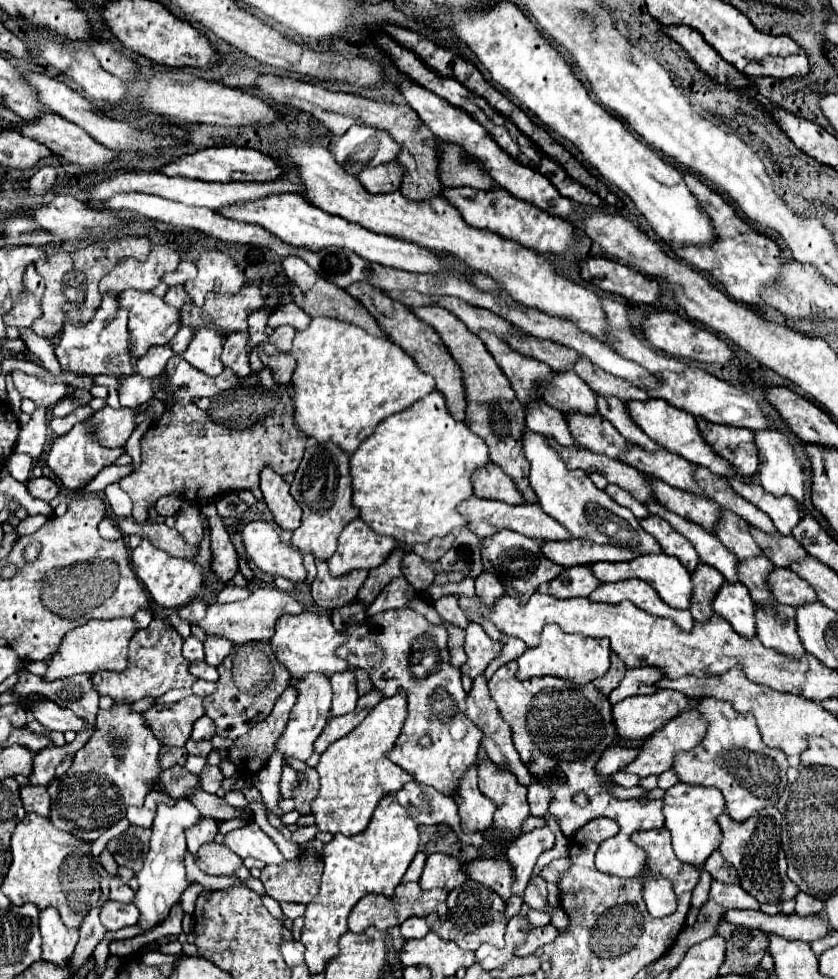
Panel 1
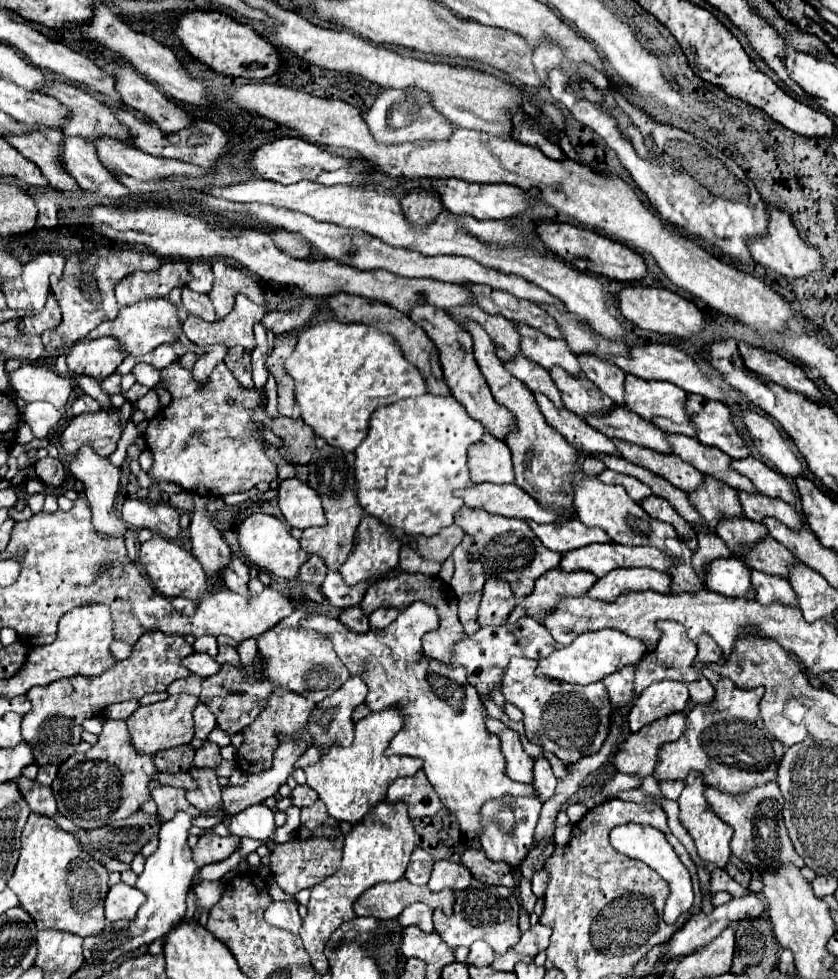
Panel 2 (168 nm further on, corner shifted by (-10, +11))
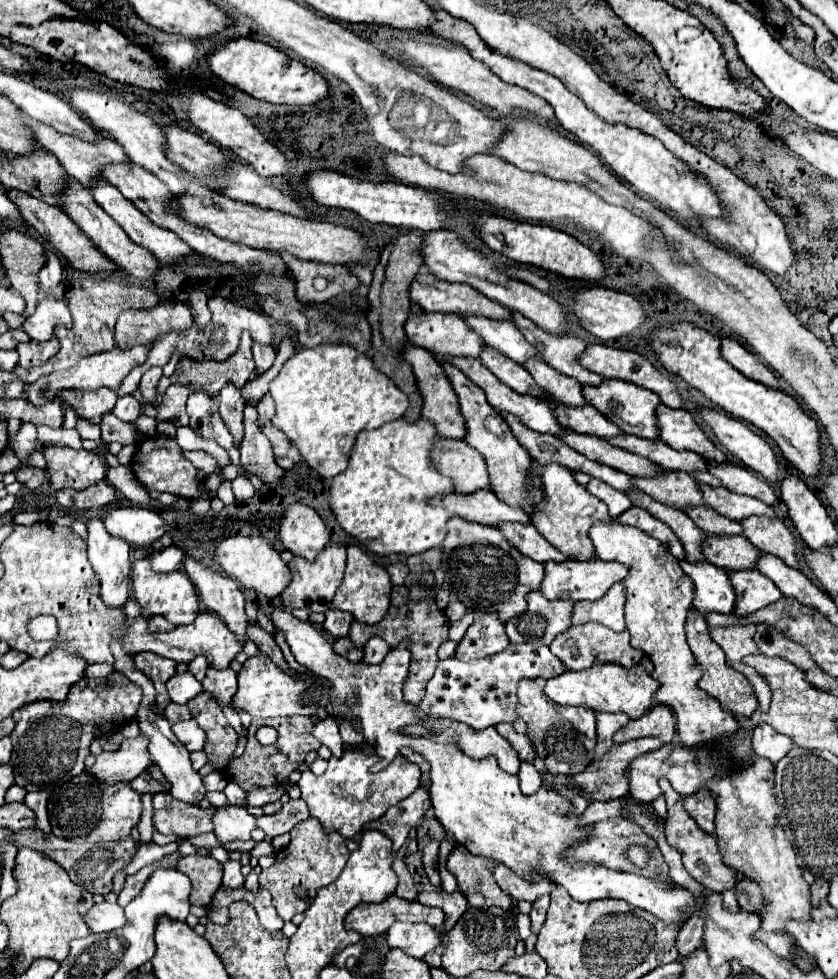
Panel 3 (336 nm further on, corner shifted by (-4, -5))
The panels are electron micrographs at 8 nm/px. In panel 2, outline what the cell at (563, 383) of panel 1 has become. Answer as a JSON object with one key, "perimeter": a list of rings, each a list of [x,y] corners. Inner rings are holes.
{"perimeter":[[[518,328],[524,344],[524,356],[536,364],[540,364],[546,370],[552,370],[554,366],[564,368],[574,378],[584,378],[584,372],[580,368],[580,362],[576,356],[572,356],[572,350],[564,340],[548,340],[542,332],[536,332],[536,328]]]}

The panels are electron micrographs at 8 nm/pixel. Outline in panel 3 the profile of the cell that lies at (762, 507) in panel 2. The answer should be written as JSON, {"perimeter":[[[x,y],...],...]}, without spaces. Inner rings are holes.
{"perimeter":[[[698,482],[698,486],[702,488],[702,498],[704,498],[704,504],[708,504],[710,508],[714,508],[716,512],[720,512],[722,516],[730,518],[730,520],[742,520],[746,516],[752,516],[752,514],[760,514],[760,516],[770,516],[774,518],[774,510],[770,506],[766,506],[764,502],[756,500],[756,498],[750,498],[750,496],[740,496],[740,494],[734,494],[734,492],[728,492],[726,488],[718,486],[708,486],[708,484],[702,484]]]}

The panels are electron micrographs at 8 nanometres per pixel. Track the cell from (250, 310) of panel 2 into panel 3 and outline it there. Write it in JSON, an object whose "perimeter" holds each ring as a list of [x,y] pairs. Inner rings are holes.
{"perimeter":[[[244,332],[244,334],[242,334],[242,340],[240,340],[240,348],[238,348],[238,352],[236,352],[230,360],[226,360],[226,362],[212,362],[212,360],[194,362],[194,360],[188,360],[188,358],[182,358],[182,360],[178,362],[178,372],[174,372],[172,378],[162,376],[160,379],[157,388],[158,398],[156,399],[156,406],[160,404],[168,386],[171,384],[192,386],[192,388],[190,388],[192,392],[202,390],[202,392],[206,392],[208,396],[218,394],[226,384],[232,384],[232,386],[236,386],[236,388],[242,388],[242,386],[250,380],[250,376],[252,376],[252,372],[254,372],[254,358],[252,358],[252,350],[250,350],[250,348],[252,348],[250,334]]]}

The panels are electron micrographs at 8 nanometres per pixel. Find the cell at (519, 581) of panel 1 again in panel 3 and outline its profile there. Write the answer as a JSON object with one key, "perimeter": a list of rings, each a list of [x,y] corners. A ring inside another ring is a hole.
{"perimeter":[[[460,516],[448,520],[448,534],[442,542],[442,570],[460,602],[476,612],[496,612],[502,622],[526,610],[526,594],[540,588],[544,568],[540,562],[522,556],[494,526],[474,524]]]}

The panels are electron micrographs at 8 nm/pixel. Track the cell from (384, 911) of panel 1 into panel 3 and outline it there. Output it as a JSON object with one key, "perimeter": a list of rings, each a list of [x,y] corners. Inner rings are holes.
{"perimeter":[[[388,896],[382,904],[358,904],[346,916],[346,930],[354,930],[362,936],[384,934],[396,920],[400,922],[426,922],[432,928],[442,928],[444,912],[438,908],[422,906],[418,900],[404,900]]]}

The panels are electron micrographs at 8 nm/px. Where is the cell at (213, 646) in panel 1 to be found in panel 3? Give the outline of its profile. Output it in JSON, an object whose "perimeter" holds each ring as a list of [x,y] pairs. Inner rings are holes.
{"perimeter":[[[208,668],[206,678],[202,680],[204,692],[208,692],[214,700],[218,700],[220,706],[228,706],[234,692],[236,692],[236,672],[232,668],[228,670],[212,670]]]}

